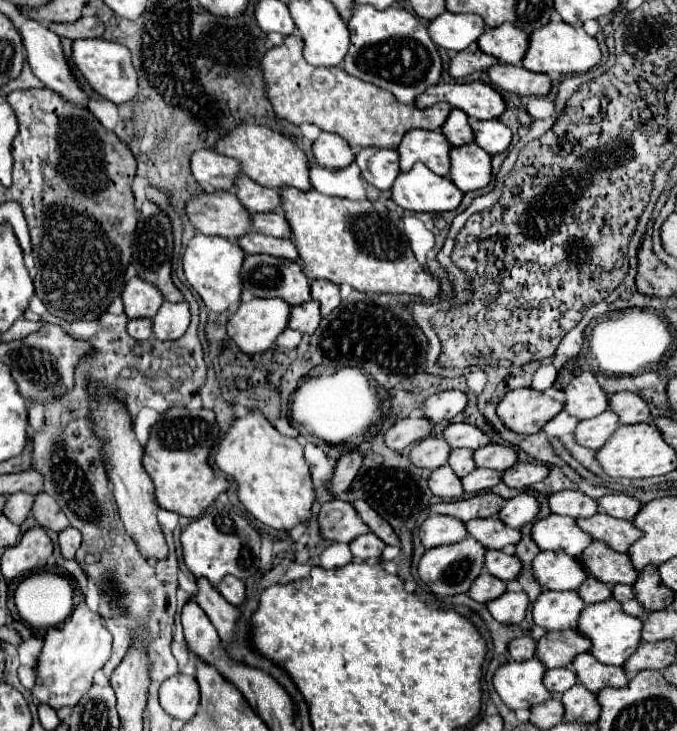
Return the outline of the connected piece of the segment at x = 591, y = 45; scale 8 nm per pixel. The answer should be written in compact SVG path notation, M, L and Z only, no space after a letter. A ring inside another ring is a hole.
M550 21L546 27L536 29L528 37L528 49L524 53L522 65L534 73L546 73L552 79L560 75L586 73L600 63L600 47L594 37L590 37L580 25L568 25L564 21Z

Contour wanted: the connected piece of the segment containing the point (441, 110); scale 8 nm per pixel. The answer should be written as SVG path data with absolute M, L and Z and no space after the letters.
M288 35L288 37L284 37L280 47L268 49L268 53L264 53L264 57L260 59L264 83L268 87L268 101L272 103L276 117L286 119L294 125L314 123L322 131L330 131L330 133L336 133L342 139L346 139L346 143L352 149L362 149L366 145L396 149L396 145L400 143L400 139L406 131L410 131L410 129L440 129L444 125L448 113L452 111L452 105L448 105L448 103L436 103L428 109L418 109L416 105L404 105L404 103L398 103L392 97L392 93L388 93L388 91L384 91L376 85L364 83L358 77L348 75L340 67L314 67L314 65L308 65L302 57L302 47L304 47L304 41L300 37Z

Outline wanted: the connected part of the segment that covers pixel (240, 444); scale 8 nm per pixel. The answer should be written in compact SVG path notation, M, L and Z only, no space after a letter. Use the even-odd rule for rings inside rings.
M258 409L232 421L224 439L218 443L214 461L220 471L228 473L236 481L238 499L248 513L264 525L290 531L296 523L310 517L314 487L308 463L304 461L304 449L296 439L278 433Z

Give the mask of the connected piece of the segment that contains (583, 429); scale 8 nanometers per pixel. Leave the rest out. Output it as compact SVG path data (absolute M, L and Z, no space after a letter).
M604 411L604 413L600 413L594 419L580 421L578 427L574 429L574 439L576 439L578 445L596 451L596 449L600 449L606 443L606 439L616 431L618 425L620 423L618 423L616 413Z

